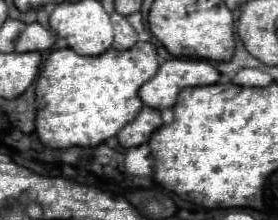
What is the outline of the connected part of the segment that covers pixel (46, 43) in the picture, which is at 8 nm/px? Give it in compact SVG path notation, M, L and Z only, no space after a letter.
M40 23L28 25L16 39L16 51L28 53L28 51L48 51L54 45L54 33Z

